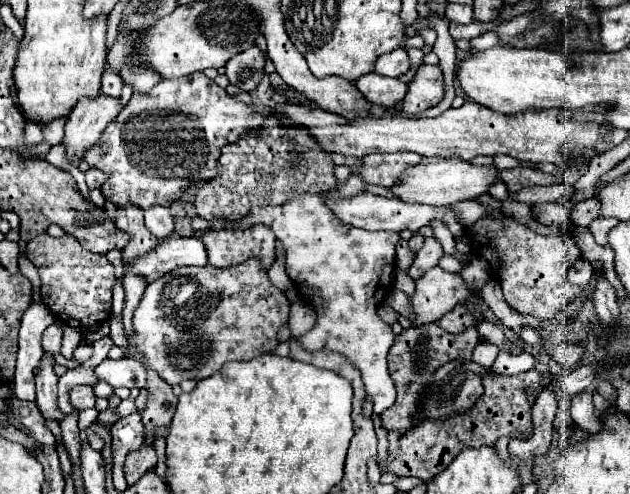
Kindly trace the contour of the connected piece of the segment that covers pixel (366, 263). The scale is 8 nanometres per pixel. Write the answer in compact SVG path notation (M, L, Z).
M350 174L350 178L338 182L336 188L330 192L300 194L278 206L268 204L252 208L248 216L242 216L238 220L214 218L208 222L206 228L194 230L194 236L202 238L204 234L216 232L226 226L252 228L256 224L264 224L272 228L286 252L288 276L298 286L300 298L316 310L314 328L300 336L298 344L308 352L330 350L342 354L354 368L360 370L366 388L366 398L372 400L374 414L382 414L396 400L396 390L386 364L388 350L394 342L394 332L388 324L380 320L377 309L392 288L394 250L400 236L398 232L370 232L364 228L344 224L326 204L328 194L338 194L340 198L346 198L364 192L366 180L358 174Z

